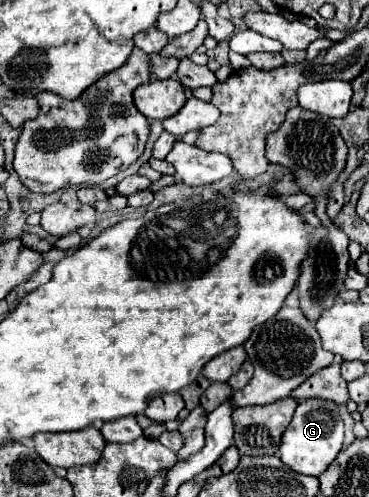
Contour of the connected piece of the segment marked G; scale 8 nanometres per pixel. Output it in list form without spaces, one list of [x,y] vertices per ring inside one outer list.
[[[311,398],[311,400],[299,402],[291,424],[281,436],[277,454],[281,462],[289,466],[293,472],[307,474],[307,476],[319,476],[337,458],[341,446],[343,446],[343,420],[337,412],[337,404]]]

